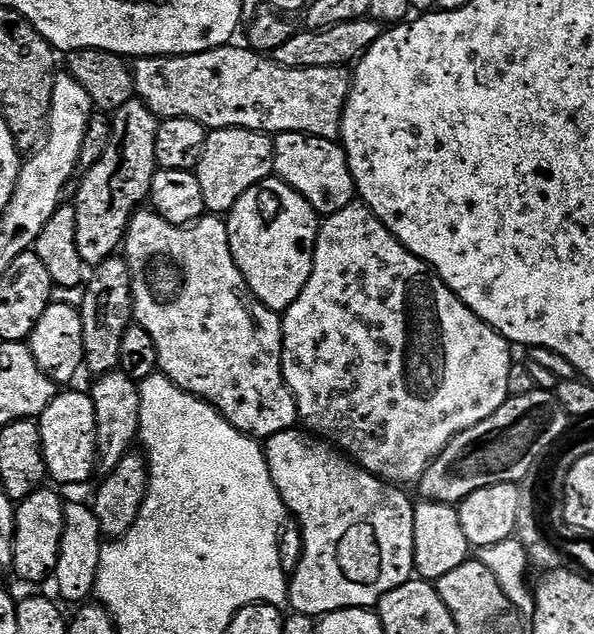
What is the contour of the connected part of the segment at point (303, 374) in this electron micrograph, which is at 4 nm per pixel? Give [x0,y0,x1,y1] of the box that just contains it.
[281,201,515,485]

